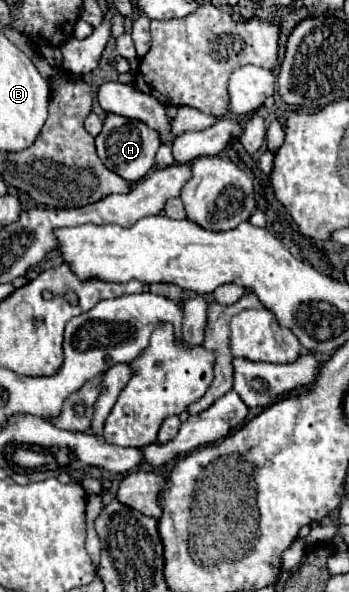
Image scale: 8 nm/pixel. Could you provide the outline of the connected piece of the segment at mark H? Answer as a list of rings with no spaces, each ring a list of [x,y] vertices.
[[[111,113],[103,123],[103,131],[95,137],[95,145],[97,145],[99,159],[109,171],[117,173],[129,183],[137,183],[149,173],[149,169],[153,169],[155,153],[161,147],[161,141],[159,135],[153,129],[149,129],[145,123]]]

